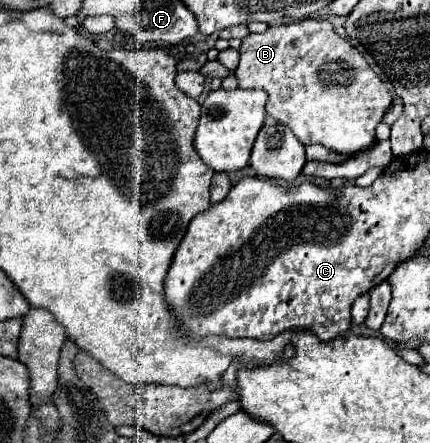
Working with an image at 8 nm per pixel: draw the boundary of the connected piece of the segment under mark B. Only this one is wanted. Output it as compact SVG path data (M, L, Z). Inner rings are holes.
M304 18L292 24L268 26L262 34L248 34L242 40L240 64L234 74L240 88L262 88L268 92L268 116L290 128L304 146L320 144L344 156L354 156L374 144L374 128L392 104L392 94L380 76L348 40L334 32L328 20Z

